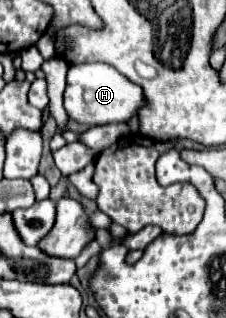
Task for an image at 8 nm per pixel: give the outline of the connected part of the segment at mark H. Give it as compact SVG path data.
M71 64L67 72L67 88L63 94L63 106L79 124L105 126L113 122L129 122L145 106L143 88L129 82L109 64Z

